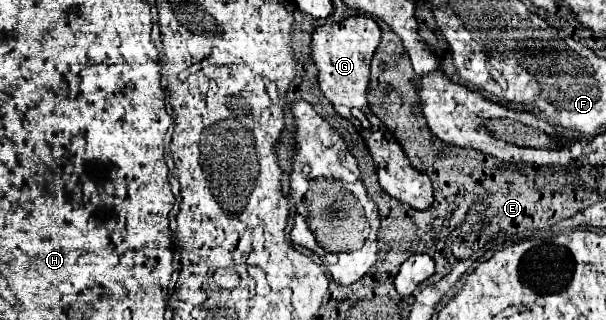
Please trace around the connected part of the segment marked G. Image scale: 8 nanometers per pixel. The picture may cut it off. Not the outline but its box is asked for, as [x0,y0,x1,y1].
[310,16,380,120]

